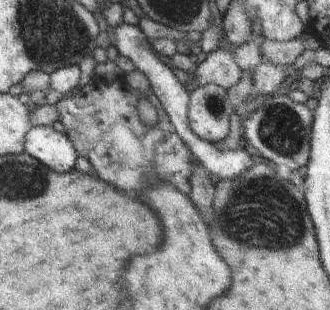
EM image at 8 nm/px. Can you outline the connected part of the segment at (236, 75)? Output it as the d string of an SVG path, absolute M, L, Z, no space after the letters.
M229 48L209 53L205 61L196 66L197 84L214 84L227 90L241 80L243 73Z

